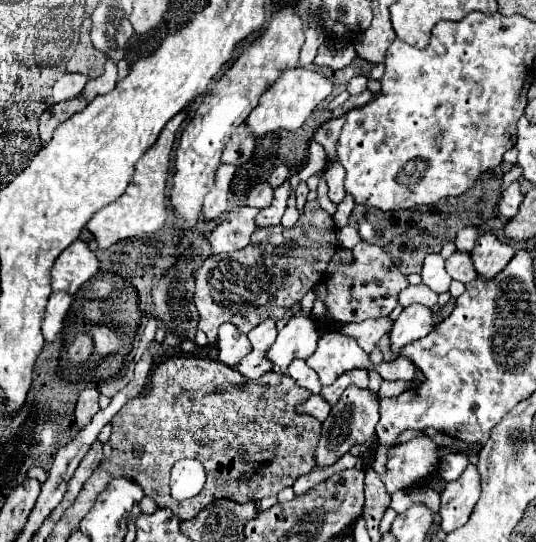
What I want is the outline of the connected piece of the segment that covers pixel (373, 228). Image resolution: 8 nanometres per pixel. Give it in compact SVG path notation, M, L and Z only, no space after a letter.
M501 162L497 168L483 172L483 176L479 176L477 184L473 184L473 188L469 188L463 196L449 196L431 206L425 204L425 206L415 206L409 210L381 212L377 208L355 204L355 208L349 216L349 226L357 228L365 242L387 248L387 252L391 252L391 258L399 264L399 270L403 274L409 276L413 272L421 272L423 260L427 254L441 252L443 244L453 240L461 228L465 228L469 224L481 226L487 218L491 218L495 214L497 202L499 202L501 178L511 168L513 168L513 164Z

